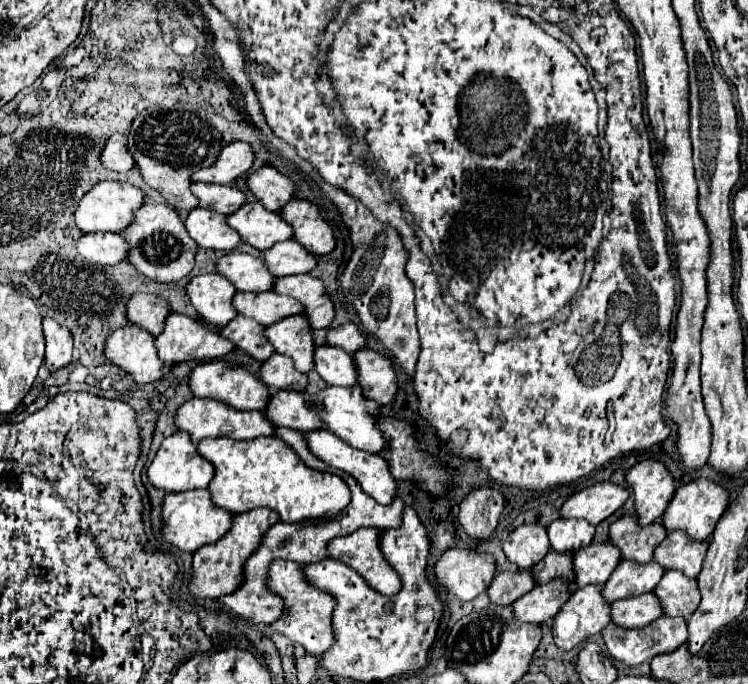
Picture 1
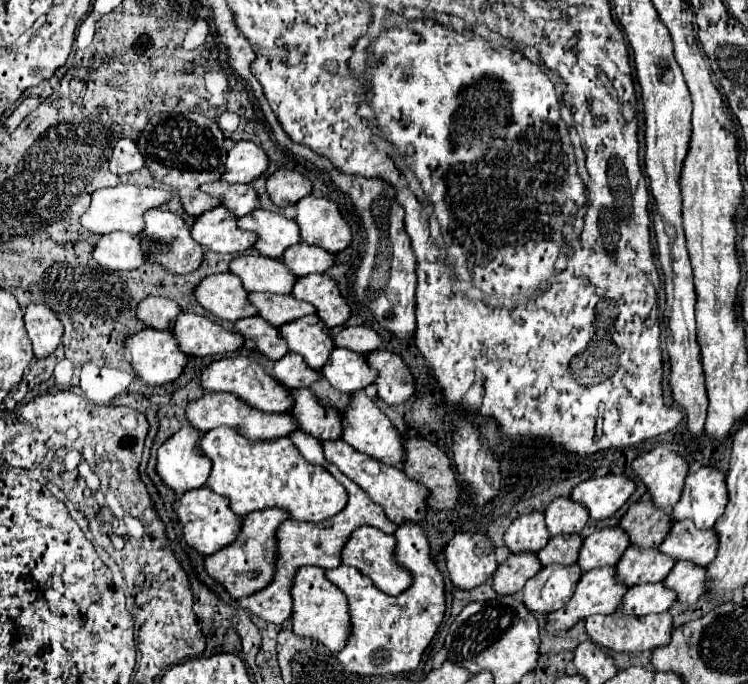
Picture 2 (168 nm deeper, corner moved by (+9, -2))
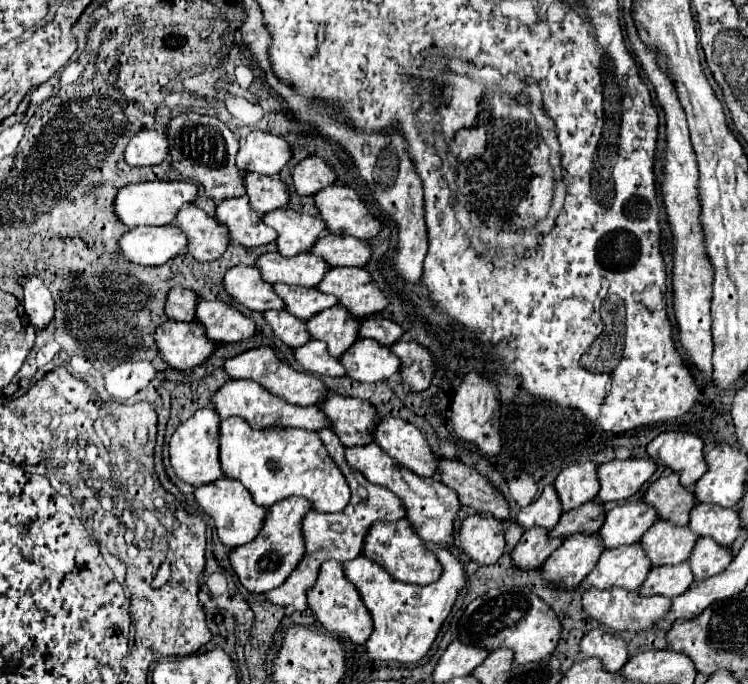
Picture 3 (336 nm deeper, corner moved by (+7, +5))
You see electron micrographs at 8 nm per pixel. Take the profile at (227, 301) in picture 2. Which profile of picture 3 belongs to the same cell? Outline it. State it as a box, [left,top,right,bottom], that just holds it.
[222,266,282,312]

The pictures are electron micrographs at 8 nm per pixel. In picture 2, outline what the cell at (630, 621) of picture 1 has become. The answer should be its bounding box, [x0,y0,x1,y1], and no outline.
[622,583,676,615]

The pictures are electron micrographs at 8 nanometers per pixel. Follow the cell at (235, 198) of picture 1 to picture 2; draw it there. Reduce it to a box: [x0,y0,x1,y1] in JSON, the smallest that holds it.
[200,181,260,217]

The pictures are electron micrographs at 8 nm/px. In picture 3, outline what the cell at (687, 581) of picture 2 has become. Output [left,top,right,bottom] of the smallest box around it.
[688,538,732,582]

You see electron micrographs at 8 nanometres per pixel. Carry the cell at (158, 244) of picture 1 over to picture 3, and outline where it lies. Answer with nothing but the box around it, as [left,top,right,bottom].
[174,206,230,262]

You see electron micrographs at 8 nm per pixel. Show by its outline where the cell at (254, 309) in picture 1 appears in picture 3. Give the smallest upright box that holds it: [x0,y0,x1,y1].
[274,284,338,320]

